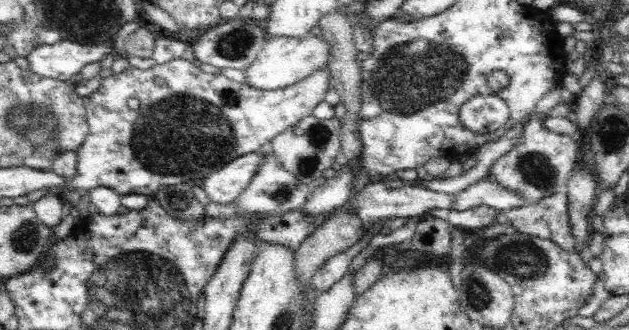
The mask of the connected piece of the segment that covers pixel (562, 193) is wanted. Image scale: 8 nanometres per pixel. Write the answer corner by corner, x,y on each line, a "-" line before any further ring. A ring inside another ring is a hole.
562,189
551,196
542,198
536,203
529,202
519,208
508,209
503,213
506,215
507,220
511,222
512,230
517,230
519,233
525,233
531,236
537,236
545,240
551,240
557,243
561,249
568,251
575,246
575,235
573,235
573,229
571,229
571,225
569,225
567,196
567,191

